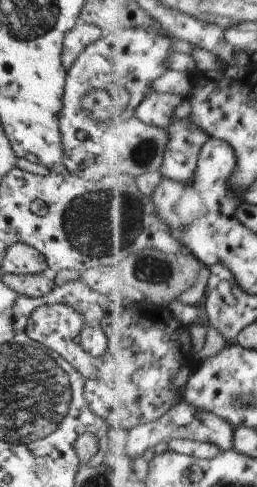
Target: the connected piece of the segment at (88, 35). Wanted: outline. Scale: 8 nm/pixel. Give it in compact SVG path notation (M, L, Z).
M81 22L77 23L67 33L64 33L62 39L62 49L60 49L60 63L62 69L68 70L69 66L73 66L74 59L97 38L104 35L98 27Z

